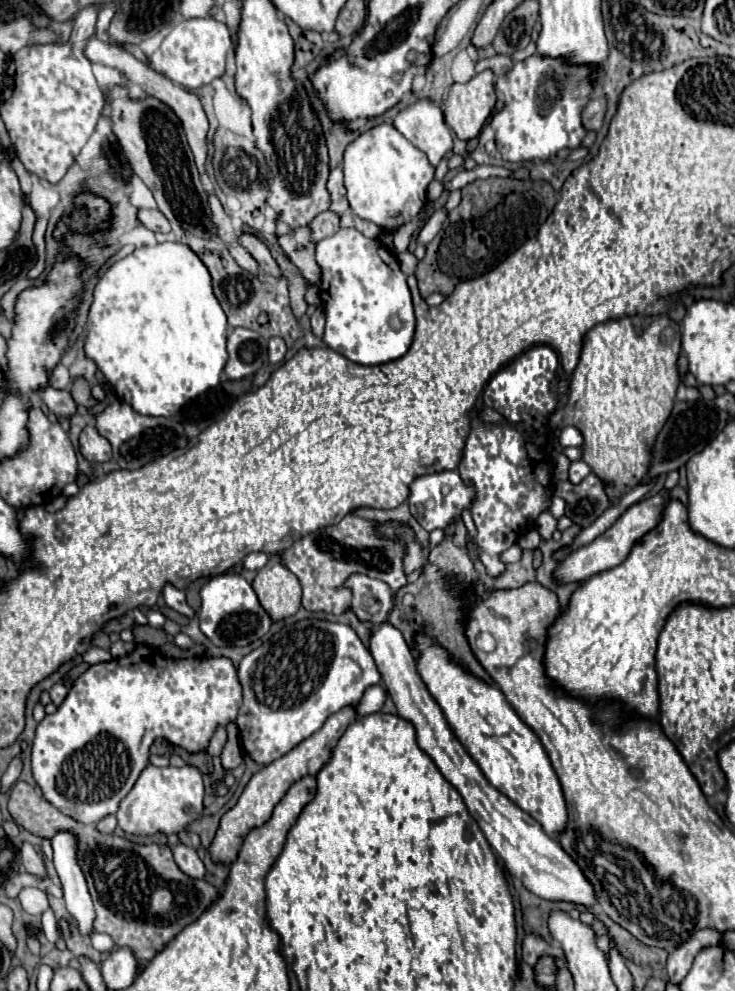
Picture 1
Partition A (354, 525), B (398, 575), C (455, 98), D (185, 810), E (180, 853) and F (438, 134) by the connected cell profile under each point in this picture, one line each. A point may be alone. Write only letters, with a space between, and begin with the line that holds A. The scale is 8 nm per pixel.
A B
C
D
E
F

